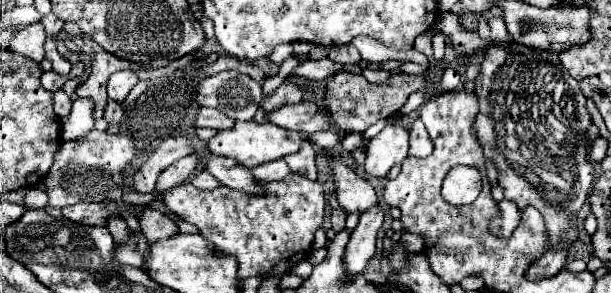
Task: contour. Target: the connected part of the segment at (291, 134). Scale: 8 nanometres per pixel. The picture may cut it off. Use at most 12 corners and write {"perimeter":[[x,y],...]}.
{"perimeter":[[235,121],[211,153],[251,169],[301,149],[305,133]]}

